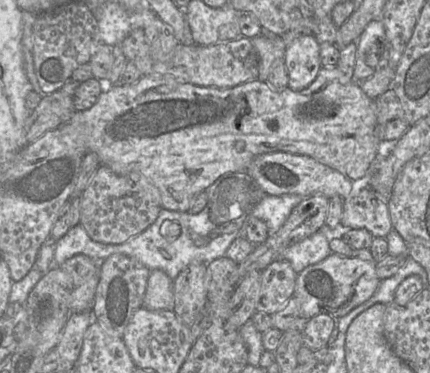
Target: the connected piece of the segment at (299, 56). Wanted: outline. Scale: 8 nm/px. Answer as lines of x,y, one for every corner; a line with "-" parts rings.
312,34
294,38
283,58
288,72
288,87
293,91
307,88
316,79
320,68
320,44

